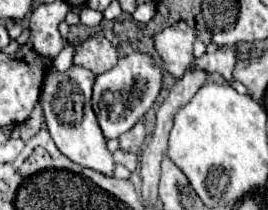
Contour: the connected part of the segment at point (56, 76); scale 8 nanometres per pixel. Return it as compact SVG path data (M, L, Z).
M70 67L66 73L50 71L44 79L42 87L42 103L44 103L44 121L48 125L48 131L56 143L56 147L74 163L94 169L106 177L114 175L114 157L106 149L106 139L102 135L102 129L96 121L96 115L90 105L92 95L92 83L94 75L84 67Z

